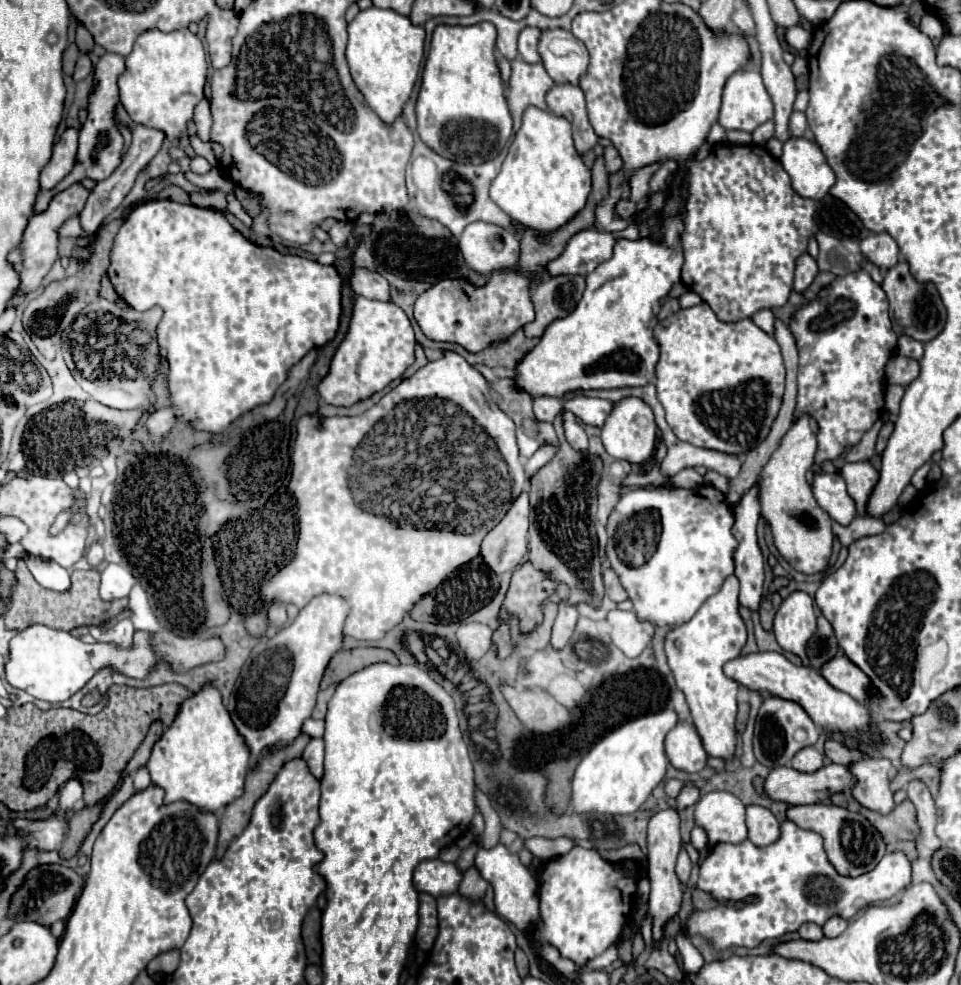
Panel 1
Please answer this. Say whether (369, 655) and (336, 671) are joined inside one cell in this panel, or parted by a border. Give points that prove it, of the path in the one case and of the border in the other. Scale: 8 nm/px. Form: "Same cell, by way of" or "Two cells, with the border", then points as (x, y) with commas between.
Same cell, by way of (353, 661)

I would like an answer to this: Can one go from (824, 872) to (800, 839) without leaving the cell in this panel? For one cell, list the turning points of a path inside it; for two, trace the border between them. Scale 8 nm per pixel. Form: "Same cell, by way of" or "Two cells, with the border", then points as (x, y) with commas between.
Same cell, by way of (808, 868)

